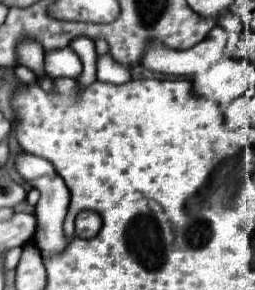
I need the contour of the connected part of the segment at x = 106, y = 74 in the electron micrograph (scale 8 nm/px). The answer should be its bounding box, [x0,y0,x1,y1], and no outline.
[96,52,132,84]

